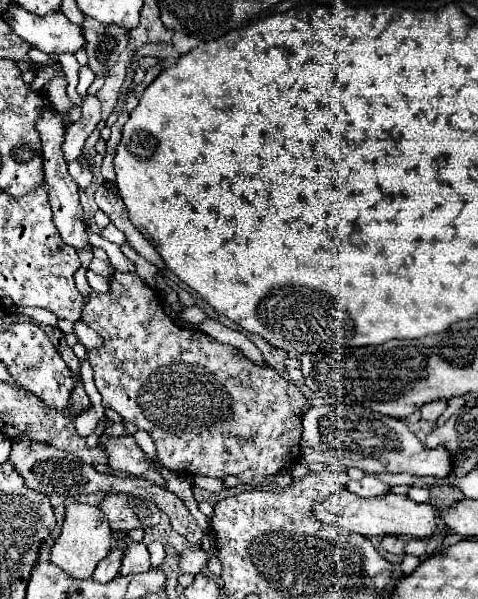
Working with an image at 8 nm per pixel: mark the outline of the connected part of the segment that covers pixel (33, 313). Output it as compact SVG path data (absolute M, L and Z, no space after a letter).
M18 307L16 311L18 311L18 315L30 317L30 319L34 319L40 325L56 325L56 321L58 321L54 313L48 313L44 309L36 309L36 307Z

